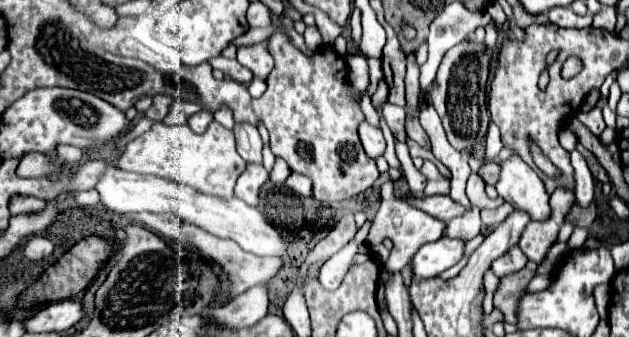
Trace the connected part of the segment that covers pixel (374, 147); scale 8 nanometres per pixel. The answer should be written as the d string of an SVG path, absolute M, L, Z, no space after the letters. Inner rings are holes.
M363 121L363 123L359 125L359 139L361 139L361 143L363 143L365 153L367 153L371 159L383 155L383 151L385 151L385 139L383 139L383 133L381 133L379 127L373 127L373 125L369 125L367 121Z

